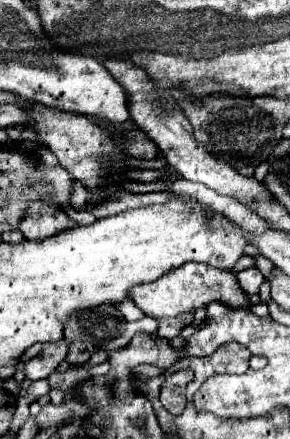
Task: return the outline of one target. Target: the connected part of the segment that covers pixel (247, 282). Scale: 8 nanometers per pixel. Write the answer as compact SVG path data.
M257 267L239 271L239 273L237 273L237 279L239 279L239 283L241 283L241 287L243 287L243 291L245 291L247 295L255 295L255 293L259 293L261 283L265 281L265 277L261 275L261 271L259 271Z

